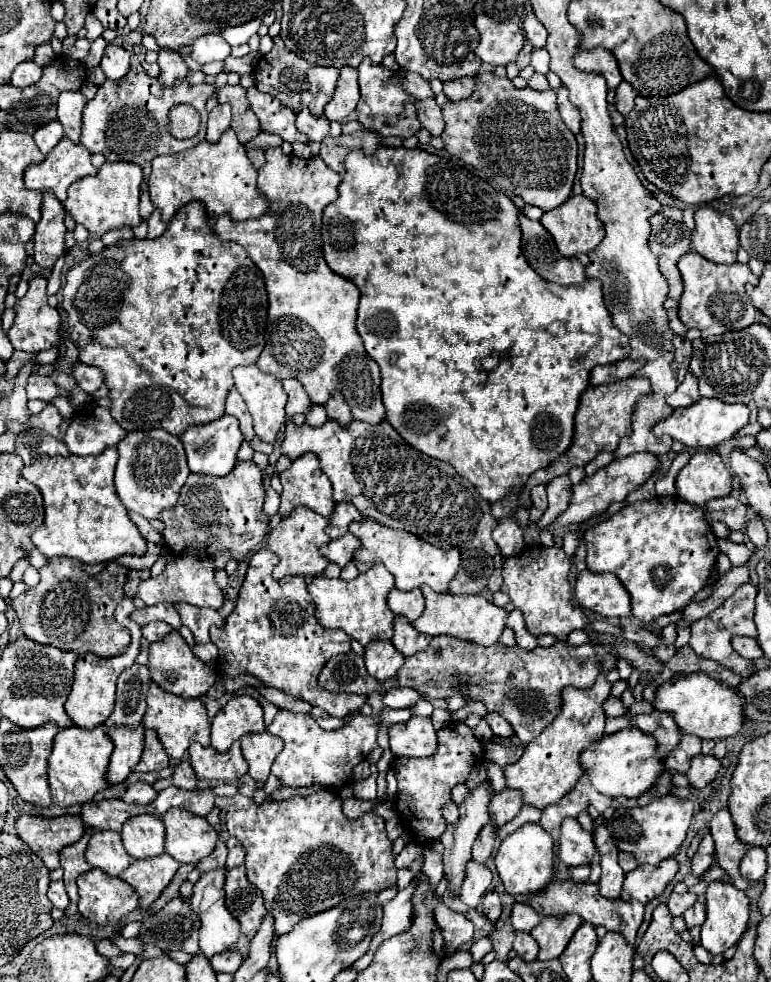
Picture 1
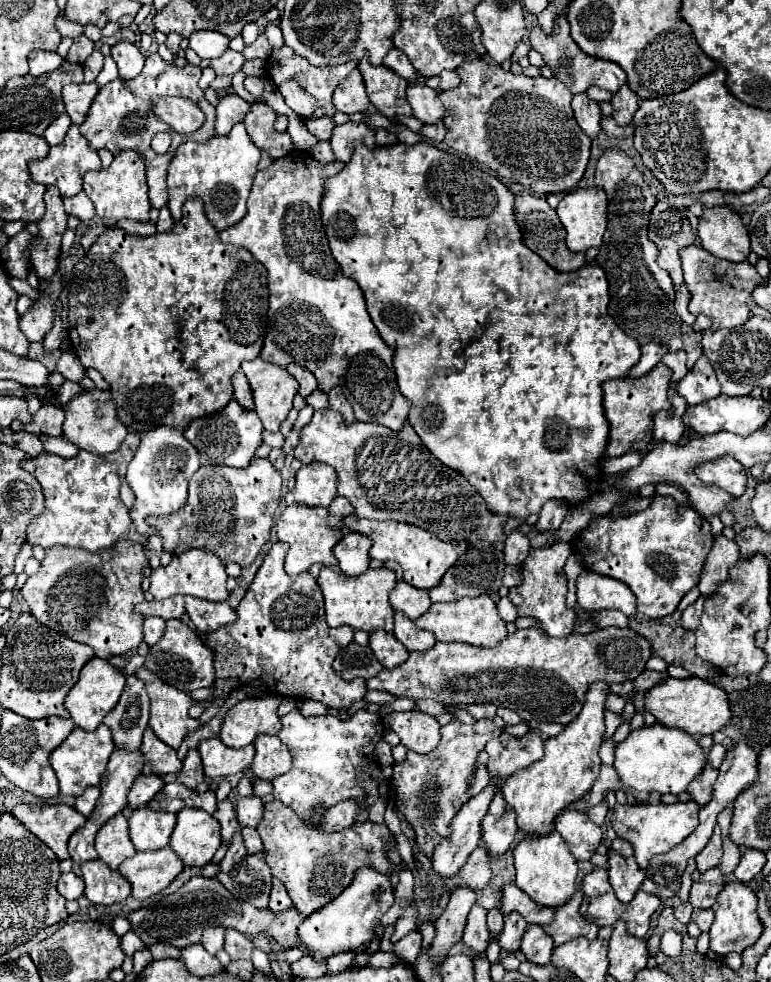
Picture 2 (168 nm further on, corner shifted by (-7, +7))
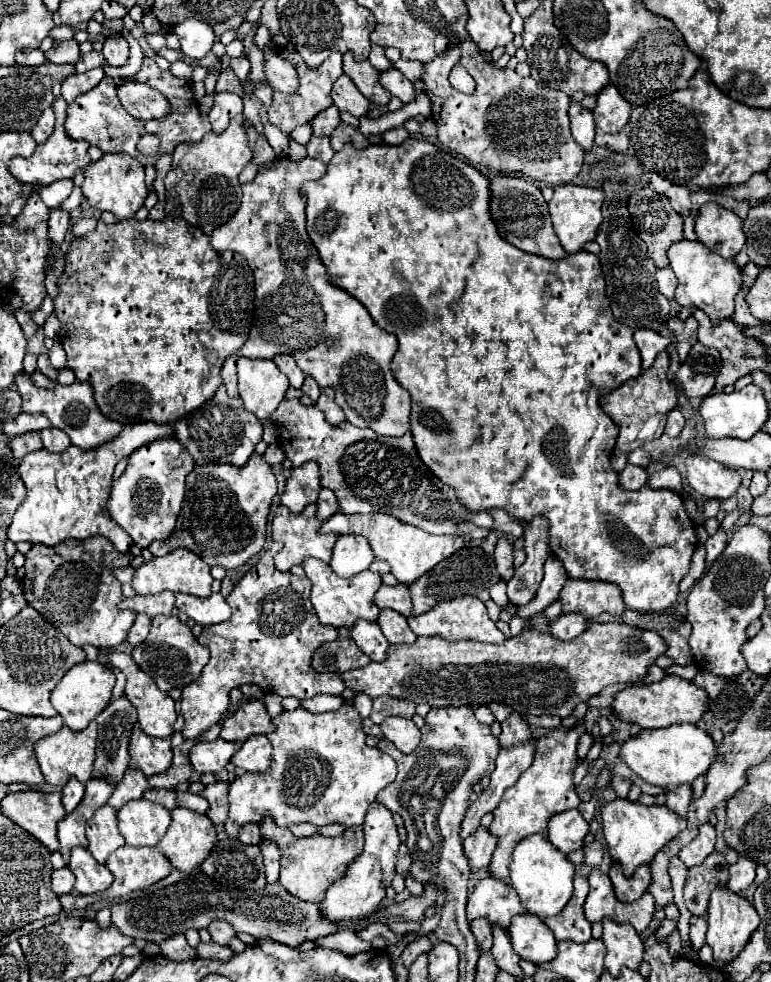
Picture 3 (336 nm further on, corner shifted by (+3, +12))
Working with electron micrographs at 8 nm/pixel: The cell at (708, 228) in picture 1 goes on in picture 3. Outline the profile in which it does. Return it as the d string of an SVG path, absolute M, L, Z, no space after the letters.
M706 203L698 209L694 231L700 243L724 259L732 259L746 243L742 219L718 203Z

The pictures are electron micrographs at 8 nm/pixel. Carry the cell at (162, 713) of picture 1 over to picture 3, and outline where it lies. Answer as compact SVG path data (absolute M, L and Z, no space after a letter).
M110 653L108 657L110 665L120 669L124 675L126 675L126 697L132 701L132 705L136 707L138 711L138 723L142 727L142 731L146 735L152 735L152 737L160 737L160 739L166 739L174 733L174 723L176 723L176 711L174 711L174 701L172 697L166 693L166 691L160 691L156 687L156 683L152 681L152 677L148 677L134 661L130 655L126 653Z

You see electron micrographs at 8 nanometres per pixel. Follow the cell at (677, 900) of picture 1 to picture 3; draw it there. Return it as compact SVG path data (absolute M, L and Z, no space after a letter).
M712 853L702 865L688 871L684 885L684 903L692 915L704 915L708 897L714 887L724 887L728 881L728 863L720 853Z

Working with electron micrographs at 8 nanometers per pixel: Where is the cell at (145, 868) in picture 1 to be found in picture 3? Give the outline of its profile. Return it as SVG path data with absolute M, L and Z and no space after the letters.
M120 847L116 849L106 867L114 875L114 883L102 897L122 897L136 889L150 887L170 875L170 861L156 847Z

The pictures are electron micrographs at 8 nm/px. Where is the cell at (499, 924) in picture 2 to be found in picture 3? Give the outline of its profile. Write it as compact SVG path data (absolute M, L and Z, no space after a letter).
M484 917L474 919L470 923L470 929L472 929L474 937L476 937L476 943L478 943L480 951L482 953L484 951L490 951L490 947L492 947L492 925L490 925L490 921L484 919Z

